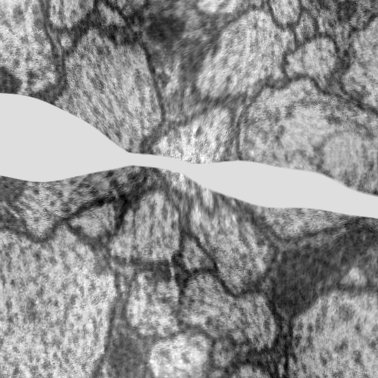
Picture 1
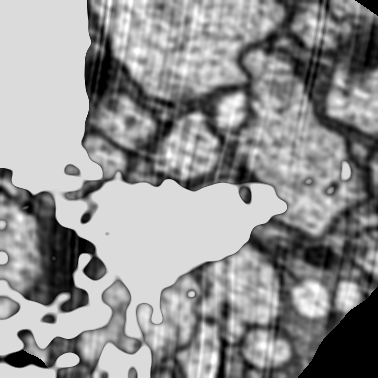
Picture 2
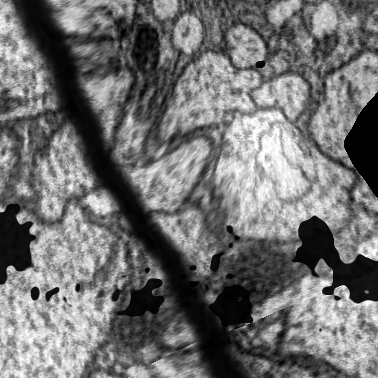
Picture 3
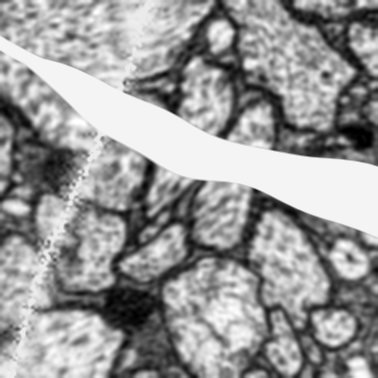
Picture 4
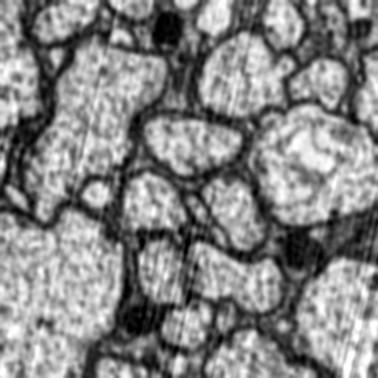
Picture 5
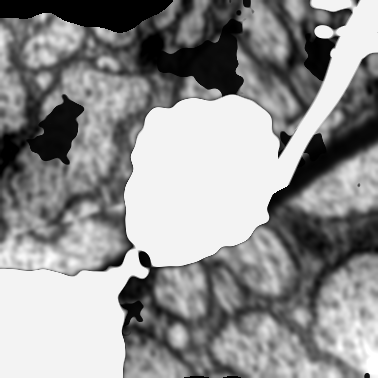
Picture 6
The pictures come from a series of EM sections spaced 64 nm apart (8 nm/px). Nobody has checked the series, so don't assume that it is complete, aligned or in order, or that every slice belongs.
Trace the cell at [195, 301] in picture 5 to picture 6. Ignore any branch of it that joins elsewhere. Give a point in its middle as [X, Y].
[179, 292]

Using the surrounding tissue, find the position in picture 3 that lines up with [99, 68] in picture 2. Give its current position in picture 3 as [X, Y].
[128, 338]

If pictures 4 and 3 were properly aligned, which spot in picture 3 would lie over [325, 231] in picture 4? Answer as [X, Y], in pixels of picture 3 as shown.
[172, 54]

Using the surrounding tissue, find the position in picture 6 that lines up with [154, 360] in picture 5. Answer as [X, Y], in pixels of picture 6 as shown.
[149, 328]

